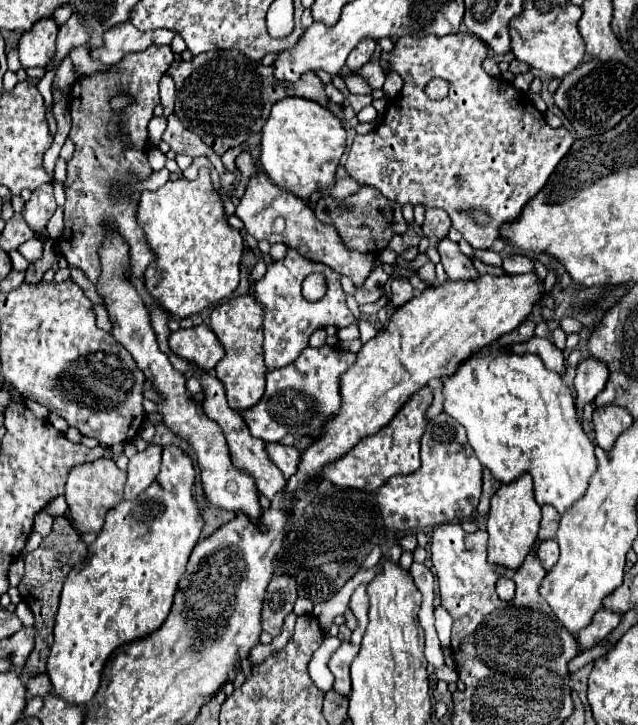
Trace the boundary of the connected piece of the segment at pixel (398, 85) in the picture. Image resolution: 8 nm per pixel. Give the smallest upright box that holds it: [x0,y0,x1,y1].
[382,71,404,97]

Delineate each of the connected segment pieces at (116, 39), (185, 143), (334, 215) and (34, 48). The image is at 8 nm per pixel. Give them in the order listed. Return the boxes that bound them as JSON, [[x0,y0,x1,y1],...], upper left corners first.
[[88,21,176,67],[162,115,228,175],[314,187,408,253],[18,17,58,67]]

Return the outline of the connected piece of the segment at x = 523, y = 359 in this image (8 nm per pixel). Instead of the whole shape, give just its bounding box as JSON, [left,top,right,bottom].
[442,343,598,515]

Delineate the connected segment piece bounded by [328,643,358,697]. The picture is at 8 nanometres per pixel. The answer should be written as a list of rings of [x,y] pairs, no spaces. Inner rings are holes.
[[[342,643],[334,653],[328,663],[330,671],[334,673],[334,691],[348,697],[350,695],[350,663],[358,655],[358,647],[352,643]]]

